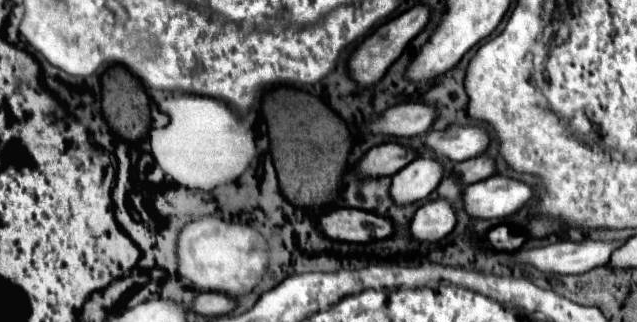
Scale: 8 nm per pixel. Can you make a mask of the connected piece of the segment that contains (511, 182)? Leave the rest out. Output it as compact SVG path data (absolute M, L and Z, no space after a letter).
M487 177L463 189L463 207L467 215L477 219L497 219L515 213L531 199L529 185L509 177Z

